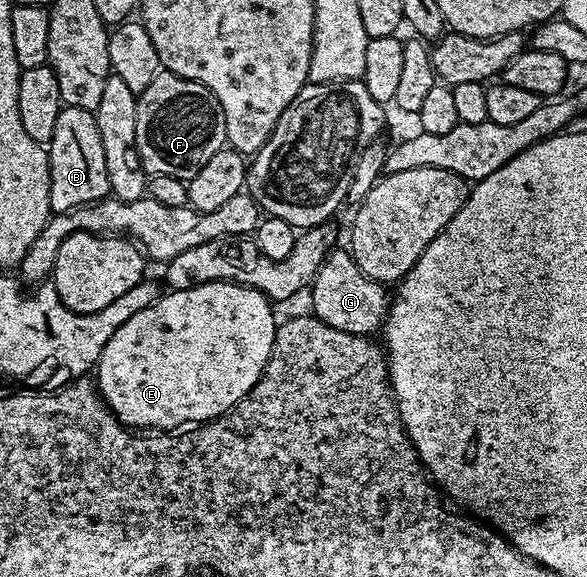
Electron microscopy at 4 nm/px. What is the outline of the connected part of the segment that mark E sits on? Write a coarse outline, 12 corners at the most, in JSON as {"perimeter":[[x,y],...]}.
{"perimeter":[[170,290],[104,346],[131,430],[217,420],[272,354],[271,301]]}

